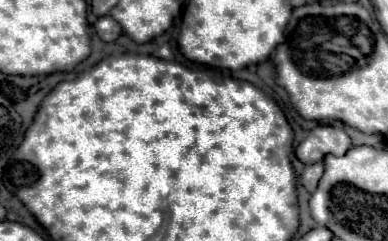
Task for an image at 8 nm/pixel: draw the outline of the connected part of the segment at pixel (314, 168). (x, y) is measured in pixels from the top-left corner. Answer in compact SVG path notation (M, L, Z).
M313 163L313 165L307 165L307 167L303 169L299 181L301 181L301 185L303 185L309 193L313 193L313 191L317 189L317 183L319 183L321 175L323 175L323 163Z

